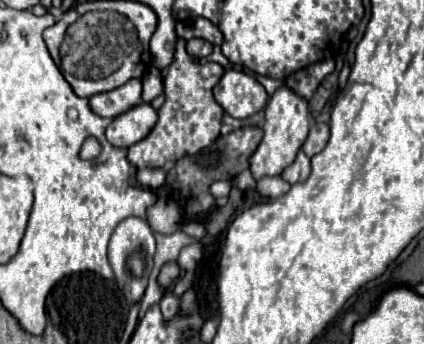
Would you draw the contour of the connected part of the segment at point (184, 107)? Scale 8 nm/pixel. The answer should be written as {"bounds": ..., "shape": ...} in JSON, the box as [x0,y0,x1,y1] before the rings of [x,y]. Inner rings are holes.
{"bounds":[128,38,224,168],"shape":[[[178,38],[176,54],[164,76],[164,104],[158,110],[158,122],[152,132],[138,144],[128,148],[128,160],[138,168],[162,168],[166,162],[176,162],[186,154],[198,154],[212,146],[220,136],[224,108],[214,100],[212,88],[220,82],[224,68],[214,62],[200,64],[186,52],[186,40]]]}

